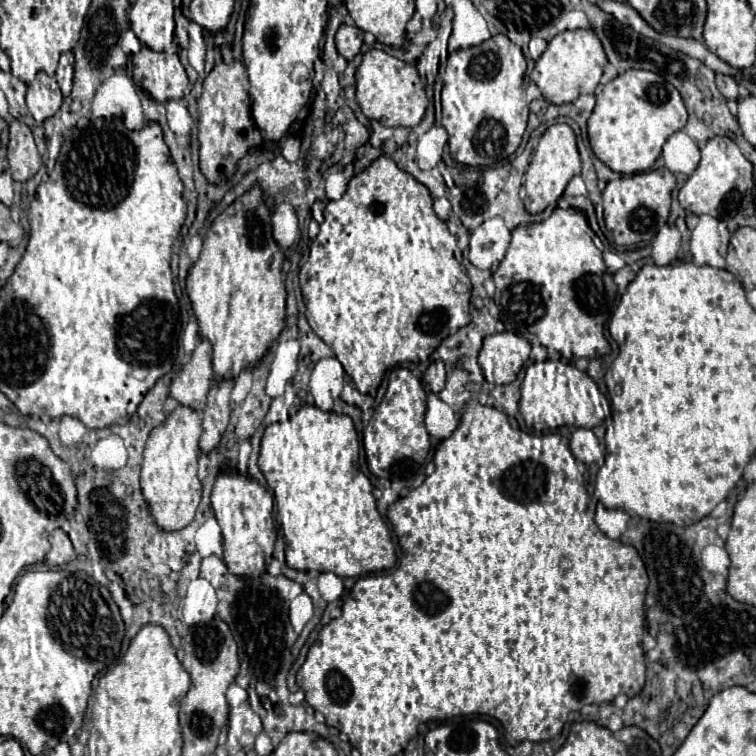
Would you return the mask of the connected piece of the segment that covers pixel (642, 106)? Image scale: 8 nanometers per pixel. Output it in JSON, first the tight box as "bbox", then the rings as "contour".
{"bbox":[588,70,686,174],"contour":[[[626,70],[596,96],[594,112],[588,118],[588,138],[596,158],[610,170],[636,174],[650,169],[668,136],[686,126],[686,118],[680,92],[670,82],[648,70]]]}

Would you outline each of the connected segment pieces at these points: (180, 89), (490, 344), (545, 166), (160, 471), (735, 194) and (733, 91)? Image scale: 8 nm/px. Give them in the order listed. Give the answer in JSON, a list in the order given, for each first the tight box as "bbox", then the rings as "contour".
[{"bbox":[132,46,192,102],"contour":[[[142,46],[138,54],[132,56],[134,62],[134,84],[142,90],[146,90],[156,102],[168,102],[168,100],[180,100],[184,94],[192,88],[190,80],[186,76],[184,66],[178,60],[178,54],[164,54],[154,52],[148,46]]]},{"bbox":[478,332,530,384],"contour":[[[512,332],[492,334],[484,338],[478,362],[488,382],[510,384],[516,380],[520,368],[528,360],[530,342]]]},{"bbox":[524,124,580,214],"contour":[[[554,124],[540,138],[540,144],[538,144],[534,158],[524,176],[526,178],[524,180],[526,210],[530,214],[540,214],[540,212],[544,212],[546,206],[556,204],[556,200],[562,196],[570,178],[574,178],[576,174],[580,174],[580,154],[576,148],[576,136],[568,124]]]},{"bbox":[140,404,202,530],"contour":[[[178,404],[168,416],[166,420],[156,426],[144,446],[144,464],[142,464],[142,474],[140,474],[140,484],[142,484],[142,494],[144,498],[150,502],[150,512],[156,518],[156,524],[162,530],[180,530],[184,526],[188,526],[194,520],[194,512],[200,504],[200,496],[202,496],[202,484],[196,476],[198,472],[198,456],[200,456],[200,448],[198,448],[198,440],[202,434],[202,422],[200,422],[200,414],[188,406]]]},{"bbox":[680,136,752,220],"contour":[[[714,136],[702,148],[698,168],[680,188],[680,206],[692,214],[708,214],[718,220],[730,220],[738,214],[742,198],[746,208],[752,200],[752,164],[742,156],[736,142],[732,142],[728,136]]]},{"bbox":[716,74,740,102],"contour":[[[716,74],[716,84],[718,84],[718,90],[724,94],[726,100],[734,100],[738,102],[740,100],[740,94],[738,94],[738,84],[734,78],[730,76],[724,76],[724,74]]]}]

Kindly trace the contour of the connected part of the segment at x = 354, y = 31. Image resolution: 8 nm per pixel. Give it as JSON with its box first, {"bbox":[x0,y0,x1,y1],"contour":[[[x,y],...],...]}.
{"bbox":[336,24,364,60],"contour":[[[342,24],[336,32],[336,48],[338,52],[346,58],[346,60],[352,60],[358,52],[360,52],[360,46],[362,46],[362,36],[364,32],[356,26],[346,26]]]}

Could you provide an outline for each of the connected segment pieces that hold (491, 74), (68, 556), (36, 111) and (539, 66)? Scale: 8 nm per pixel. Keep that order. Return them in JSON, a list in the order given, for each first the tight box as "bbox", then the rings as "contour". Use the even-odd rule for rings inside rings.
[{"bbox":[442,34,528,166],"contour":[[[498,34],[478,46],[452,52],[442,70],[442,126],[448,132],[450,156],[466,166],[494,166],[512,156],[528,120],[522,50],[508,36]]]},{"bbox":[46,530,76,568],"contour":[[[54,530],[52,538],[50,538],[50,544],[52,544],[52,548],[46,554],[46,564],[50,568],[62,568],[62,566],[66,566],[68,562],[72,562],[76,558],[76,550],[74,550],[74,546],[72,546],[66,532]]]},{"bbox":[26,72,62,124],"contour":[[[38,72],[36,78],[28,84],[26,104],[38,124],[42,124],[46,118],[54,116],[58,112],[58,108],[62,106],[62,92],[60,92],[58,82],[52,76],[48,76],[46,72]]]},{"bbox":[530,30,606,104],"contour":[[[566,30],[548,42],[546,52],[536,60],[536,66],[530,74],[530,80],[540,88],[542,96],[552,104],[568,104],[574,102],[580,94],[594,94],[596,86],[602,78],[602,68],[606,66],[606,54],[596,38],[596,34],[588,30]]]}]

